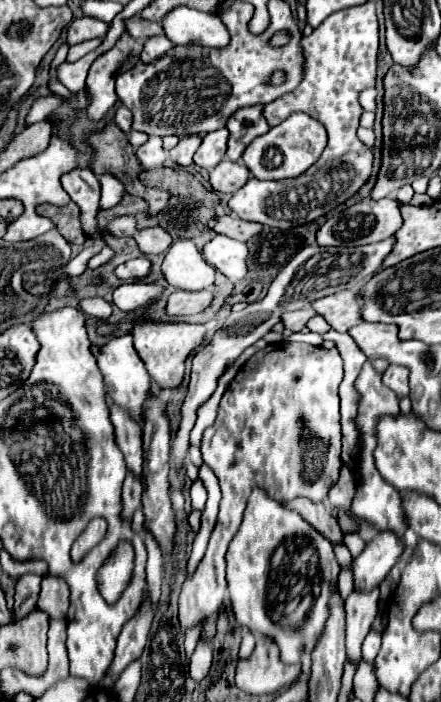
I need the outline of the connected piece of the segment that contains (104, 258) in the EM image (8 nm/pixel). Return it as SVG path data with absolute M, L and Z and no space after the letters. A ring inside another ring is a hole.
M105 246L105 248L103 248L103 250L101 250L101 252L99 252L91 262L89 262L89 268L93 268L93 270L95 270L95 268L99 268L99 266L103 266L103 264L111 262L113 254L115 254L115 252L113 252L109 246Z

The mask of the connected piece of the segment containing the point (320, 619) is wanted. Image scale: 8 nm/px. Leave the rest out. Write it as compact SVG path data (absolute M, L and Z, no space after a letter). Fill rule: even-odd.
M261 488L253 490L241 528L227 552L227 582L233 612L241 626L247 626L257 636L271 638L279 646L281 660L285 664L301 664L305 676L309 676L311 652L319 642L329 618L329 600L337 588L339 572L341 568L337 564L331 540L309 526L297 512L287 510L269 498Z

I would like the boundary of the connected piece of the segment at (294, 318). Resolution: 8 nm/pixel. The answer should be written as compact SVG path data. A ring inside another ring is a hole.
M307 308L307 310L295 310L295 312L285 312L285 328L293 330L293 332L299 332L301 328L305 328L307 320L313 318L317 312L313 308Z

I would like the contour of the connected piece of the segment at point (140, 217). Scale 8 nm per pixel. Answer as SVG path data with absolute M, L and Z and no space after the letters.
M161 168L161 190L167 190L171 194L167 206L151 216L149 214L149 206L147 202L143 202L141 198L135 198L135 196L129 196L125 194L121 204L117 204L115 208L109 208L109 210L101 210L97 214L97 220L99 220L99 228L107 228L107 224L119 216L133 216L137 220L137 228L145 228L145 226L161 226L165 228L173 242L181 240L181 238L189 238L193 240L197 246L205 246L209 240L215 238L217 232L213 232L207 222L211 222L215 218L215 206L219 204L219 196L215 192L209 192L191 172L183 170L183 168Z

